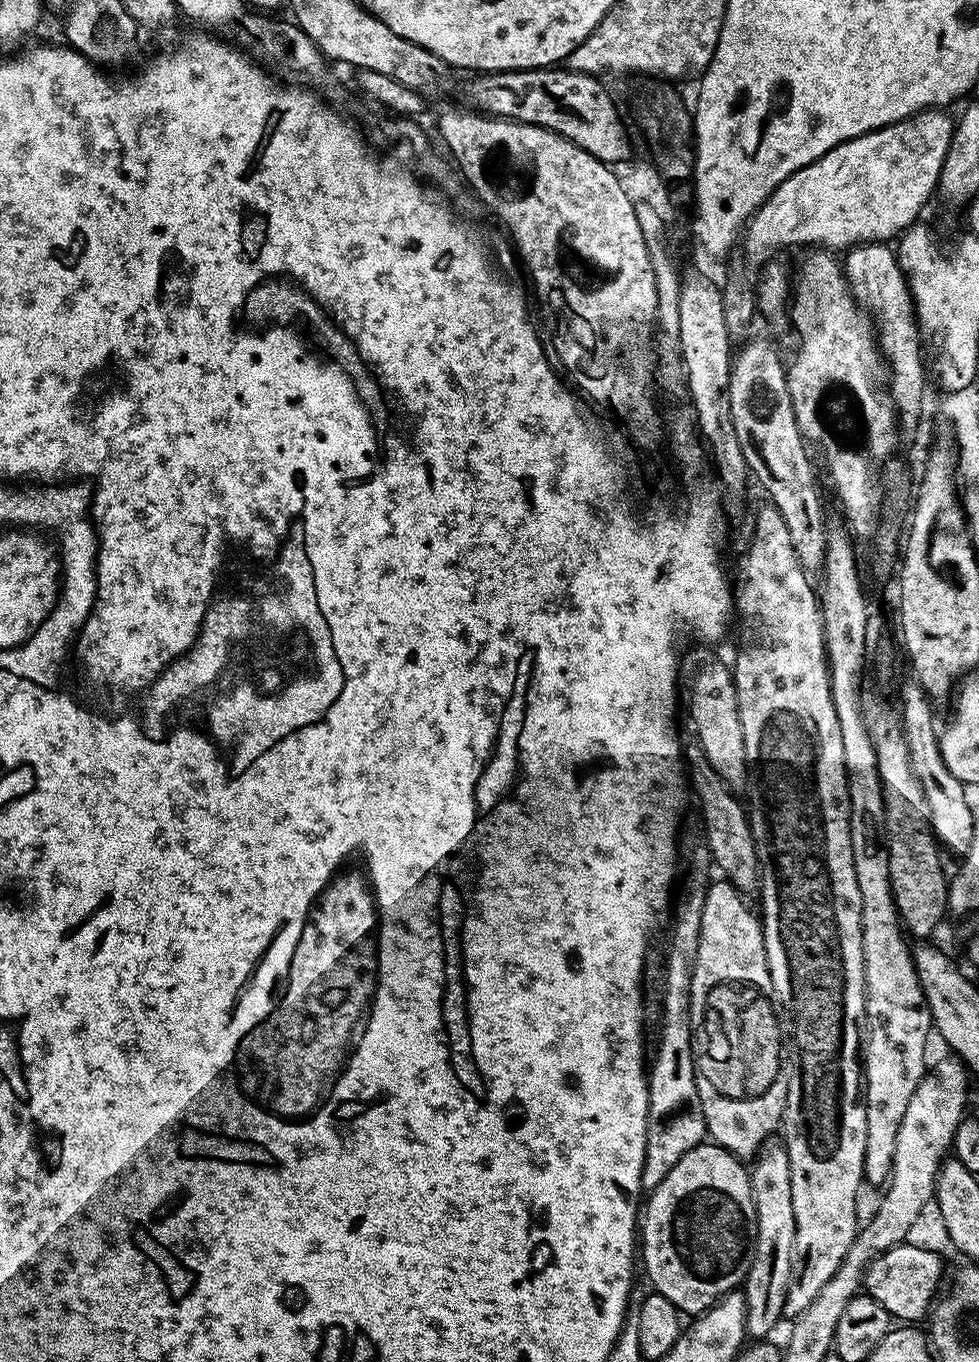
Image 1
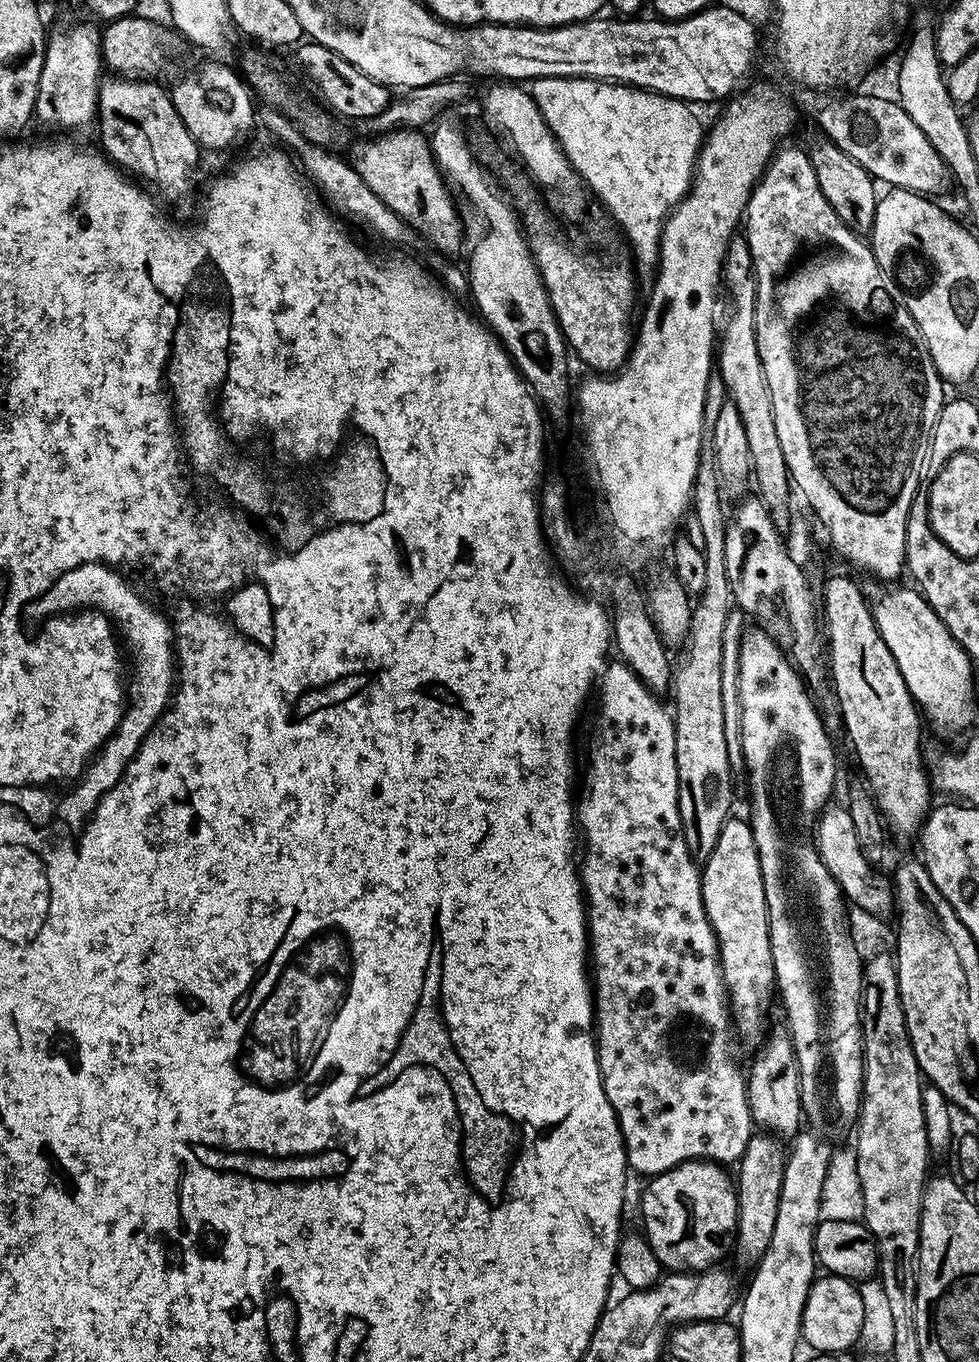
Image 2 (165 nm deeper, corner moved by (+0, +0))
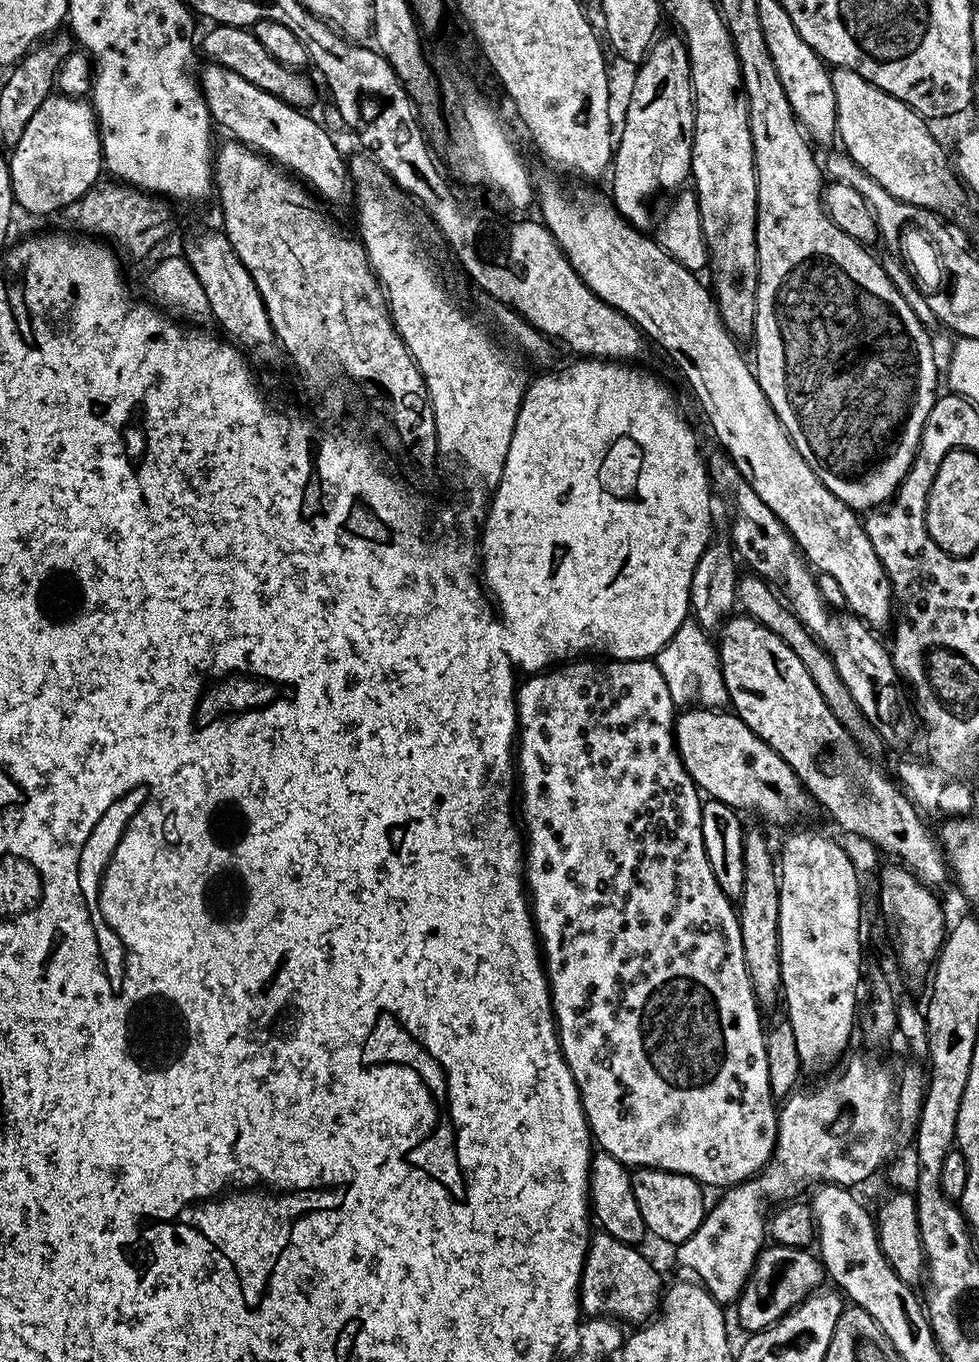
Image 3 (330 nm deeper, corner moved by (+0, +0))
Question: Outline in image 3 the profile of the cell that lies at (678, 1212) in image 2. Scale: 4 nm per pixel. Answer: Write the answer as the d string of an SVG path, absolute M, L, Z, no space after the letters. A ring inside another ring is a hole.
M637 1168L632 1172L634 1198L638 1198L638 1210L642 1210L645 1229L660 1240L669 1240L672 1246L681 1244L704 1220L706 1203L705 1189L694 1178L677 1172L661 1172Z

